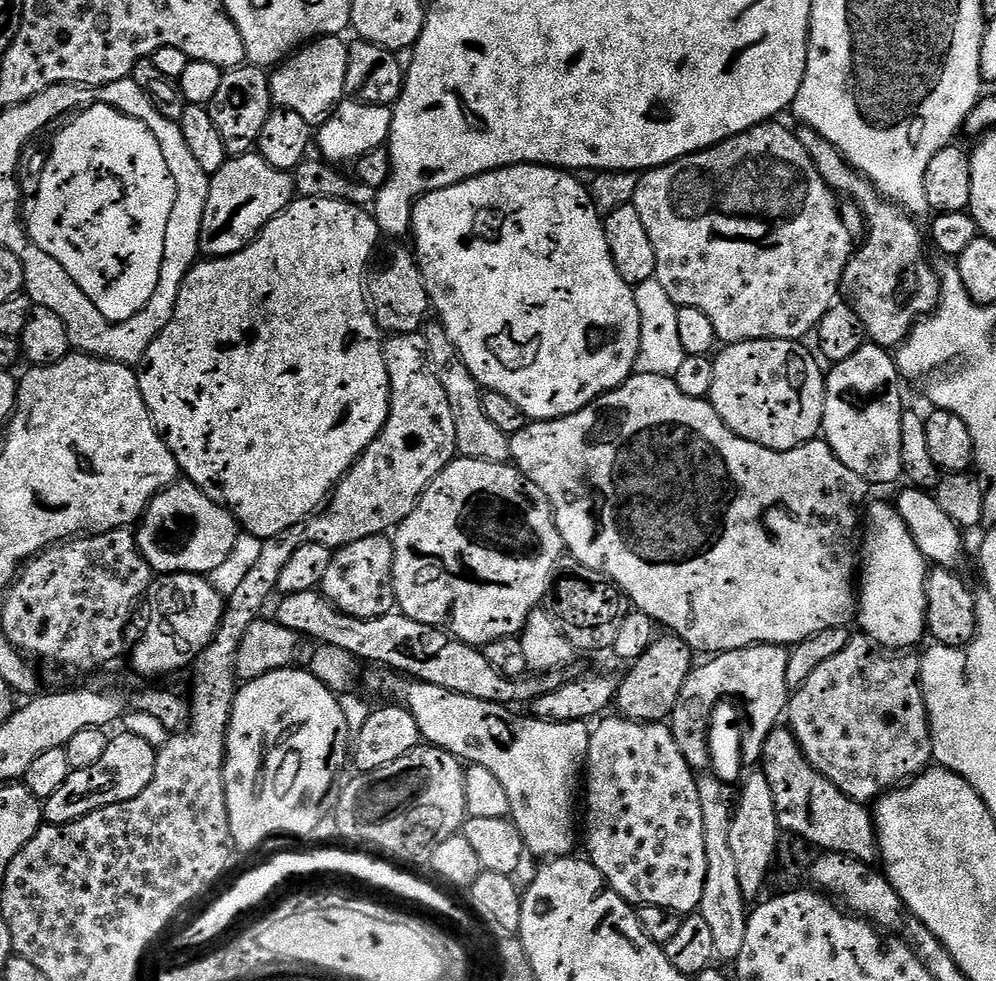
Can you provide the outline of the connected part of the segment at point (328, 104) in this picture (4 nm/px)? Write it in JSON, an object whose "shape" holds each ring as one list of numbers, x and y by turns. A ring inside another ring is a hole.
{"shape":[[321,36,319,40,314,40,310,44,305,44,303,48,292,53,283,64,279,65,269,75,270,94,272,103,276,108,294,110,294,114,308,123,309,128,316,130,321,124,327,122,331,115,338,110,338,106,346,97,346,66,348,65,348,44,340,36]]}

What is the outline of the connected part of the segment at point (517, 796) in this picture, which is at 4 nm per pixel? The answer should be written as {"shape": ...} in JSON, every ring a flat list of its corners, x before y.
{"shape":[[419,682,409,683,409,688,405,690,404,696,408,711,414,714,414,722,418,722,418,730,421,737,431,747,441,748,450,754,454,754,462,762,467,762,469,765,481,764,486,766,486,770,491,770,498,777,498,782,502,782,502,786,506,789,506,798,510,798,510,819,515,824,516,829,522,834,524,839,524,847,529,853,532,852,536,856,544,856,540,858,563,858,573,855,572,847,576,844,576,828,578,832,578,816,576,820,576,787,581,787,582,773,586,768,588,759,588,734,590,731,589,725,585,721,578,722,546,722,524,716,508,716,509,709,503,704,495,704,494,702,482,702,482,698,470,698,466,694,458,694,450,690,442,690,442,686,434,686,433,684,422,684]]}

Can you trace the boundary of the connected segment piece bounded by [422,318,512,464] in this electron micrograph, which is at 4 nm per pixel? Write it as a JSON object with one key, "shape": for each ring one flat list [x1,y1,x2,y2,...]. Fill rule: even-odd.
{"shape":[[432,318,425,323,422,335,426,338,426,354,432,373,442,382,442,390,446,390,446,398,450,402,450,410,454,414,454,434,456,450,463,459,481,460,506,464,512,459,512,442,509,436,502,434,498,426,486,418,486,410,482,410,482,389,479,382,470,374,466,362,458,354,454,342,450,342,450,334,446,334,439,319]]}

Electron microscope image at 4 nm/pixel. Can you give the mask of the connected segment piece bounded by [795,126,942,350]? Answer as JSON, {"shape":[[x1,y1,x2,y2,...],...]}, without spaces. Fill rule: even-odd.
{"shape":[[800,126,795,129,795,134,798,142,802,142,802,146,806,146,806,154,810,154,810,162,814,162,814,170,818,170,818,174,822,174,822,182,826,182,826,186,831,192,856,200,857,206,864,211,865,222,868,223,868,237,864,240,864,249,861,252,859,249,853,255,851,262,848,263,842,274,840,290,843,303,850,305,854,314,858,314,858,318,862,318,865,337,871,343,877,344,879,348,899,349,900,345,907,341,912,329,925,316,931,316,935,312,942,295,942,285,937,269,935,267,932,269,931,262,924,257,925,233,924,236,920,233,920,228,916,225,919,223,899,204,883,199,879,190,862,173,849,166,844,155,833,144,826,142,826,138,822,138,822,134,818,134,818,130]]}

